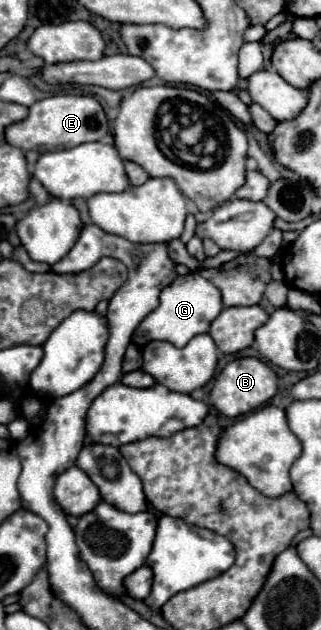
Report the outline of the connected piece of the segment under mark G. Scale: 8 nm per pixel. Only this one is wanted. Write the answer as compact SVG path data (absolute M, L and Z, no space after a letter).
M199 272L177 276L167 288L163 288L159 306L137 326L133 334L133 344L145 346L151 340L165 340L181 348L193 336L207 332L207 328L211 326L211 320L215 320L215 316L219 316L221 310L223 310L221 292L219 288L215 288L215 284L205 280Z

